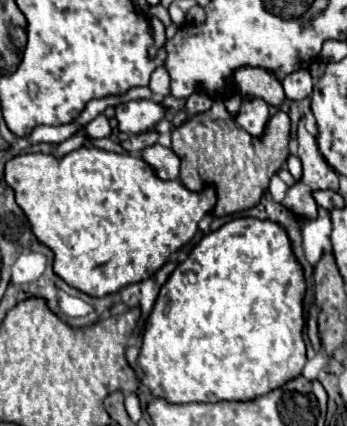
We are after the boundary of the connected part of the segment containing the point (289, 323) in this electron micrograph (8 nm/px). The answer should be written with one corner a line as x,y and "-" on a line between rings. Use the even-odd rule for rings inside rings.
240,217
232,219
220,229
204,235
196,247
190,251
188,259
182,261
174,273
168,277
166,285
160,289
160,295
156,299
156,305
148,317
146,331
142,337
142,351
138,357
140,365
140,381
150,387
154,397
164,397
170,403
192,403
192,401
248,401
258,395
264,395
286,381
298,377
306,363
306,343
304,343
304,295
306,295
306,279
302,265
296,261
292,253
292,245
288,239
288,233
282,225
274,221
262,221
254,217

